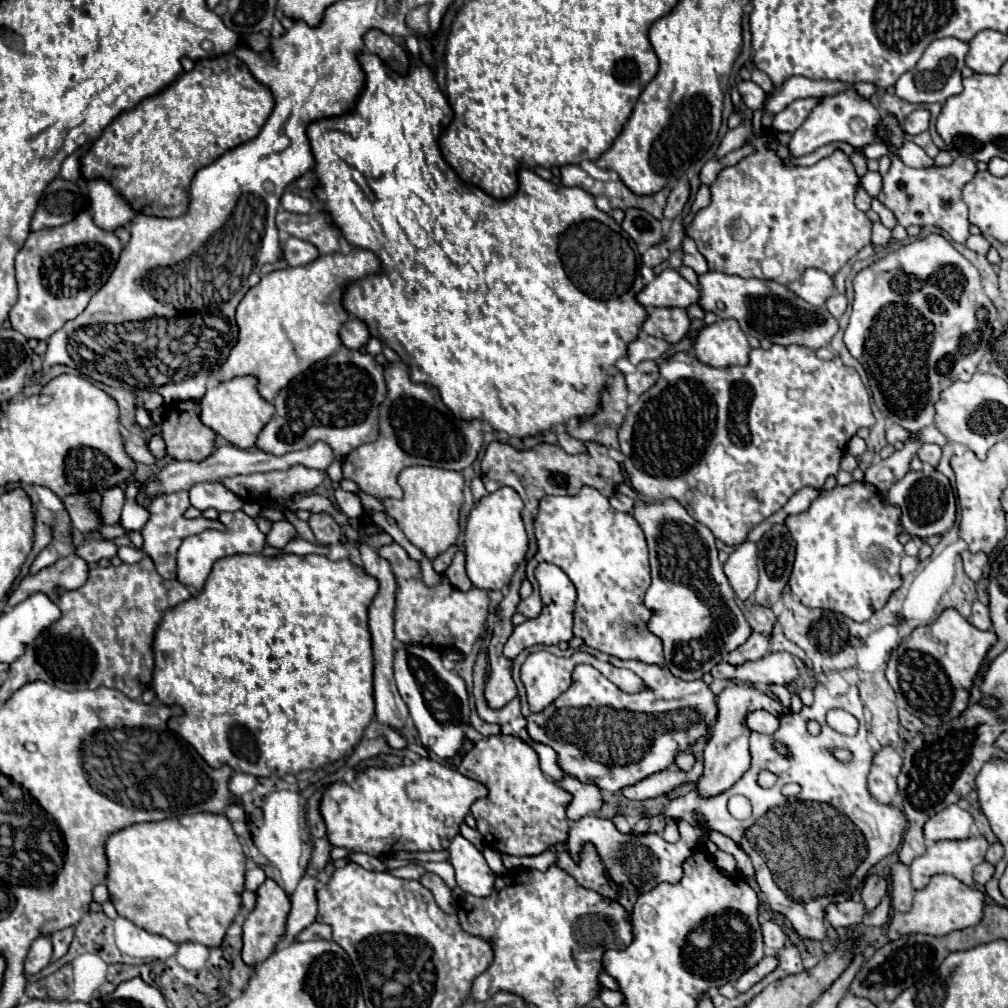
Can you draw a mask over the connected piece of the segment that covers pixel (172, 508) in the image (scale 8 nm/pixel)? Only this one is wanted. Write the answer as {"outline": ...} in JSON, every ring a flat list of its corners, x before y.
{"outline":[[188,491,173,492,173,494,165,494,165,496,157,496,153,498,149,510,149,520,141,530,143,536,143,552,151,556,151,560,155,562,157,572,167,578,173,580,177,576,177,566,175,566,175,554,179,544,183,542,183,538,191,536,191,534,199,534,207,528,217,528,223,530,223,524,217,520,205,520,205,518,195,518,195,520,187,520,184,517,185,511,191,506]]}

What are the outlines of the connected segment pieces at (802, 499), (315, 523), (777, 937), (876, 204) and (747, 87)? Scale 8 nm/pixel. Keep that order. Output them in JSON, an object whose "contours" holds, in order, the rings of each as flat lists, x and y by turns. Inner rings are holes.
{"contours":[[[801,488,799,492,795,492,795,496,791,496,791,500,779,512,775,512,775,516,769,516,767,520,775,520,775,524,781,524,789,514,805,512,809,508,811,500,815,500,815,496,819,496,819,490,815,490,815,488]],[[327,512,313,514,309,518,309,526,311,526,319,544,339,544,341,526,335,522,335,518,331,514,327,514]],[[767,922,763,924,763,938,765,938,765,946,767,950,771,952,777,952,785,946,787,938,785,938,785,932,781,930,781,926,777,926,775,922]],[[873,198,873,206,871,206,877,214,879,214,879,218,881,218,881,224,885,226,885,228,895,228,897,226,897,218,895,218,895,214,889,210,889,208,885,208,877,198]],[[741,80,741,82,737,84,737,90,739,90,739,94,741,94,741,102,743,102,747,108,751,108,753,112,763,106,763,102,765,102,765,92,763,92,757,84,753,84,751,80,747,80,747,82]]]}

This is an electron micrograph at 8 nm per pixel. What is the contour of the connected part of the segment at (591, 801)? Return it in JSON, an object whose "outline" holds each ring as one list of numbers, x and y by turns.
{"outline":[[565,776,561,782,557,782,563,790,573,794,573,802,567,808,567,818,571,822,587,816,587,814,597,814,599,808,603,806,601,790,595,784,583,784,575,776]]}

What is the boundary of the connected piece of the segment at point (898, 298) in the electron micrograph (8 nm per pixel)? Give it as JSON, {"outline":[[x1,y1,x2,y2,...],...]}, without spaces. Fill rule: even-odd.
{"outline":[[929,234,925,240,915,240,901,246,897,252,887,254,883,260,861,270,853,280,853,286,855,302,845,330,845,346,869,372,873,400,883,416,891,416,895,424,911,434,901,452,893,452,889,458,871,464,865,472,865,482,887,492,891,484,909,472,909,462,921,446,917,432,933,424,935,402,939,400,943,384,947,388,955,380,969,380,977,372,983,354,989,348,991,322,997,318,997,310,983,292,977,268,939,234],[883,264,891,264,891,268,885,270]]}

